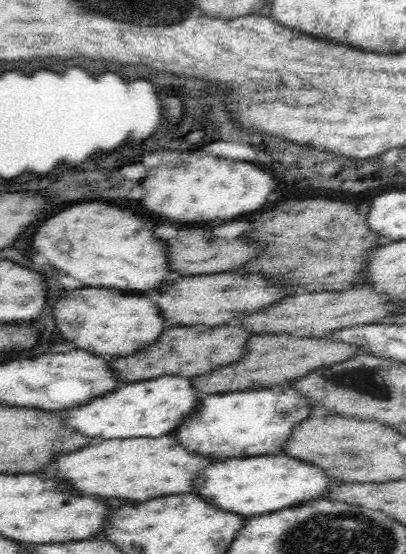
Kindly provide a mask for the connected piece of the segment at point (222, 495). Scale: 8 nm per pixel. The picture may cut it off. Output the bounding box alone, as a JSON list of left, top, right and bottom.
[194,453,330,517]

